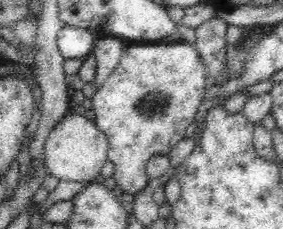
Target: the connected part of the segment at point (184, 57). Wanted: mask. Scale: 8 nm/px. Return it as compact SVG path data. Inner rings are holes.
M186 41L128 46L118 65L97 88L91 102L95 124L106 134L109 149L107 161L114 164L113 178L124 194L136 198L149 183L146 163L154 155L168 156L178 141L184 139L186 127L194 122L196 112L209 83L207 70L194 44Z

